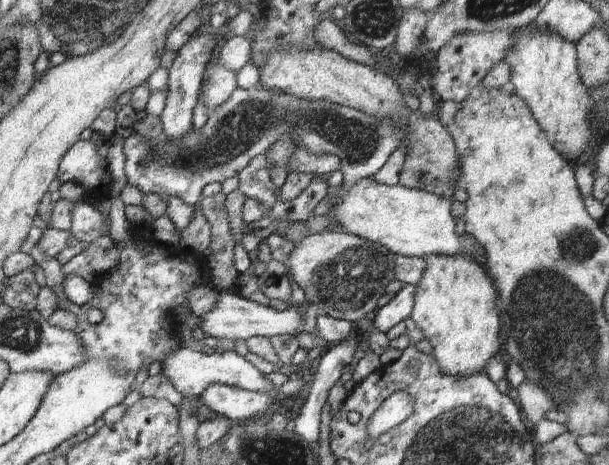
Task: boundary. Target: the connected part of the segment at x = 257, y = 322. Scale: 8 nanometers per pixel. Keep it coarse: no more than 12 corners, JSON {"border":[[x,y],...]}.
{"border":[[220,292],[199,318],[207,336],[248,340],[304,331],[297,306],[277,311]]}

